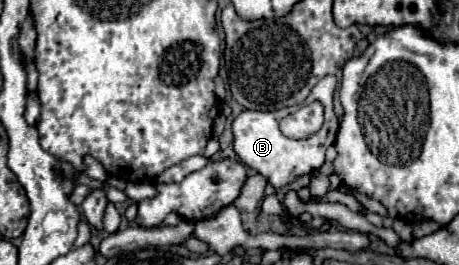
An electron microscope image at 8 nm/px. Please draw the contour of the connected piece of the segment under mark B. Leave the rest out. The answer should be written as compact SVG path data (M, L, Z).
M326 76L312 88L310 96L306 98L306 104L312 104L314 100L322 100L322 106L324 106L324 126L316 134L308 136L306 140L288 140L279 129L280 120L292 111L296 111L297 106L271 112L254 110L242 112L232 124L234 148L236 148L236 154L240 156L240 160L246 166L254 168L258 174L262 174L276 190L282 188L282 186L292 184L296 178L300 178L304 174L310 174L310 168L320 168L325 161L328 134L330 134L330 144L332 144L332 140L335 140L338 131L338 117L332 110L334 86L336 86L336 78L334 76Z

